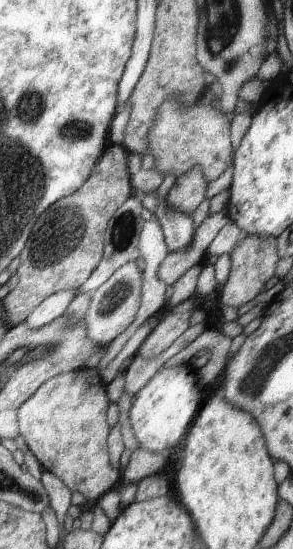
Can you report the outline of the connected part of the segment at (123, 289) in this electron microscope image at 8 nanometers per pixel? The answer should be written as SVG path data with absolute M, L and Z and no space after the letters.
M129 261L122 265L94 292L87 309L87 339L107 346L118 335L121 335L138 313L142 305L141 271L135 265L136 261Z

